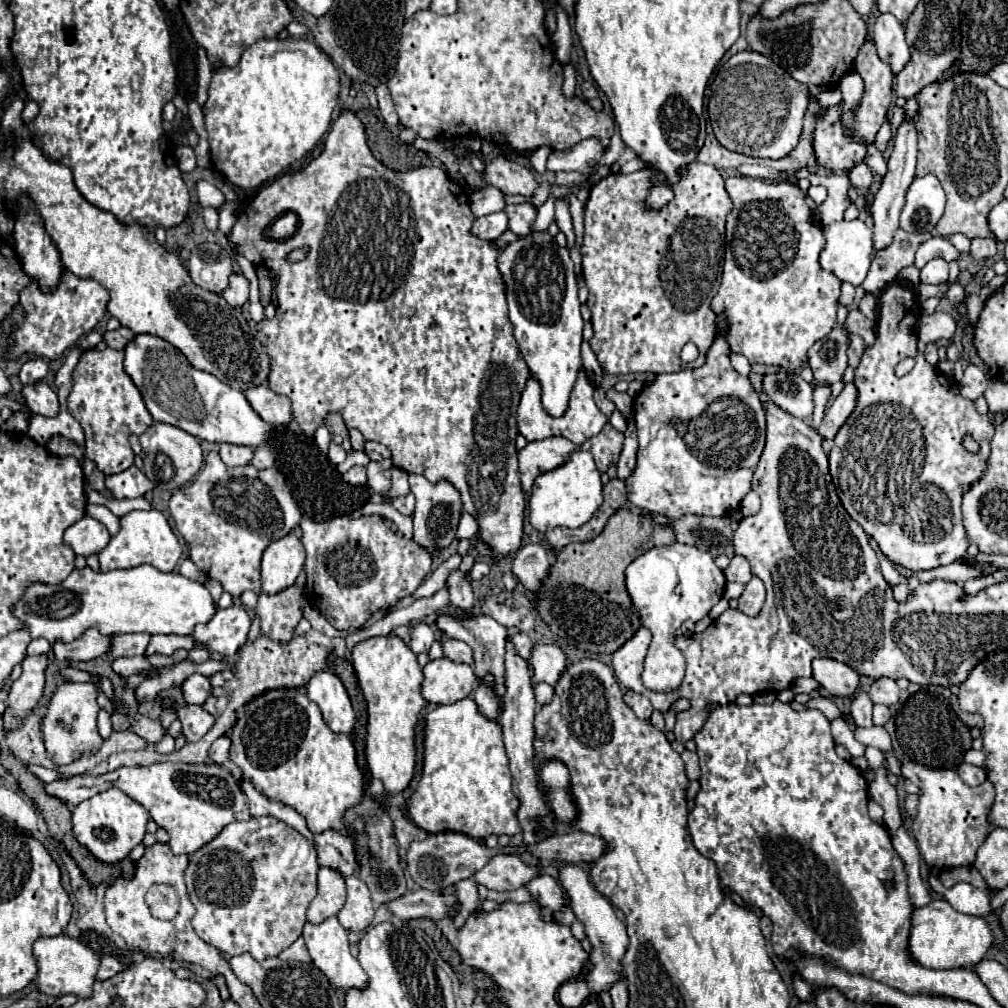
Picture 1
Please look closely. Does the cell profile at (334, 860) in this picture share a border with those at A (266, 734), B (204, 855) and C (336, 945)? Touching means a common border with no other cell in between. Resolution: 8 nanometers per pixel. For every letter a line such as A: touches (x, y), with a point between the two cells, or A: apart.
A: touches (331, 829)
B: touches (316, 854)
C: apart

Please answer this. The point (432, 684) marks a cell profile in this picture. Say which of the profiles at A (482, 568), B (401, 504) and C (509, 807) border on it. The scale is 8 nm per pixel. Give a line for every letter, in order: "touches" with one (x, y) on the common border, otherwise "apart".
A: apart
B: apart
C: touches (455, 701)

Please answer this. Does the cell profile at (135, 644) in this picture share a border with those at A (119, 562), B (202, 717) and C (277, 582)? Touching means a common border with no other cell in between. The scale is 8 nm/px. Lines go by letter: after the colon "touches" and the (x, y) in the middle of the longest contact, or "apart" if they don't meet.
A: apart
B: apart
C: apart

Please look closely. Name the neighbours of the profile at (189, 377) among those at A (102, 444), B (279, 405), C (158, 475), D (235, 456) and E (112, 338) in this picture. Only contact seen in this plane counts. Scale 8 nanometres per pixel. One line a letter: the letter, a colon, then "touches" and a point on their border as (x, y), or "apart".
A: touches (136, 387)
B: touches (255, 411)
C: touches (179, 428)
D: touches (236, 444)
E: touches (128, 342)

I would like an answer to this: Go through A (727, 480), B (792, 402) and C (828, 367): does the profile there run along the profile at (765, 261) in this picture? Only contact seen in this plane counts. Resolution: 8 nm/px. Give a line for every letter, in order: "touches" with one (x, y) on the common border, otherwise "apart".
A: touches (728, 342)
B: touches (788, 371)
C: touches (818, 340)

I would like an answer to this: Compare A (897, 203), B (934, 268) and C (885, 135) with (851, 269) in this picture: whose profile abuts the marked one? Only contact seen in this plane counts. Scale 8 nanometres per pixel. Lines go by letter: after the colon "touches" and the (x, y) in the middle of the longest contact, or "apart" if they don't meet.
A: touches (872, 240)
B: apart
C: apart

